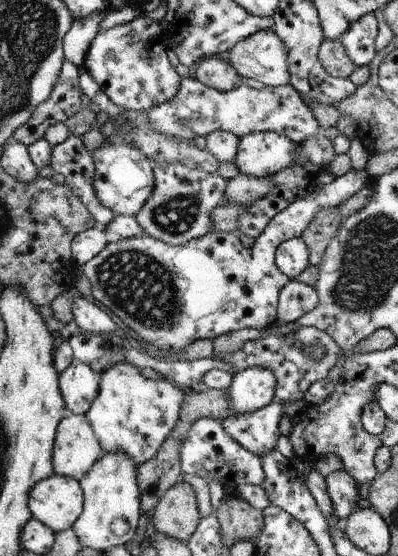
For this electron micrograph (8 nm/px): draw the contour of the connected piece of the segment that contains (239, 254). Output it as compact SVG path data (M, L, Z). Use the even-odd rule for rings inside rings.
M350 169L341 177L323 178L316 188L311 189L308 196L295 200L274 216L250 248L245 248L240 243L237 233L224 231L206 233L185 245L176 246L142 234L117 243L108 243L104 250L81 268L92 285L92 296L97 302L114 312L144 343L147 342L160 351L174 350L178 353L202 338L213 341L221 334L236 332L241 328L268 328L276 322L280 294L290 279L277 267L277 248L285 240L300 237L320 209L336 207L348 200L368 183L369 179L368 173L360 169Z

